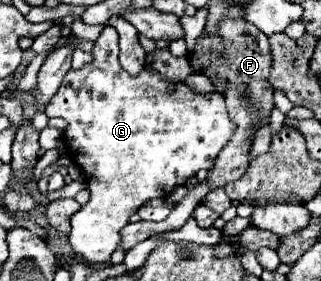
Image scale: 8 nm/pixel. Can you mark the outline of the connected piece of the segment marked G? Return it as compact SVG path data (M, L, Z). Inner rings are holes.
M104 27L92 53L92 63L66 73L58 93L46 107L46 115L62 117L66 121L64 137L68 155L82 167L90 191L90 201L72 215L70 245L82 259L90 263L106 263L120 243L122 227L128 225L128 219L144 203L166 197L172 187L182 185L200 169L210 171L214 167L220 149L234 133L234 123L228 119L222 93L194 95L184 83L162 81L160 75L150 69L142 69L138 77L128 75L118 61L118 37L114 27Z

